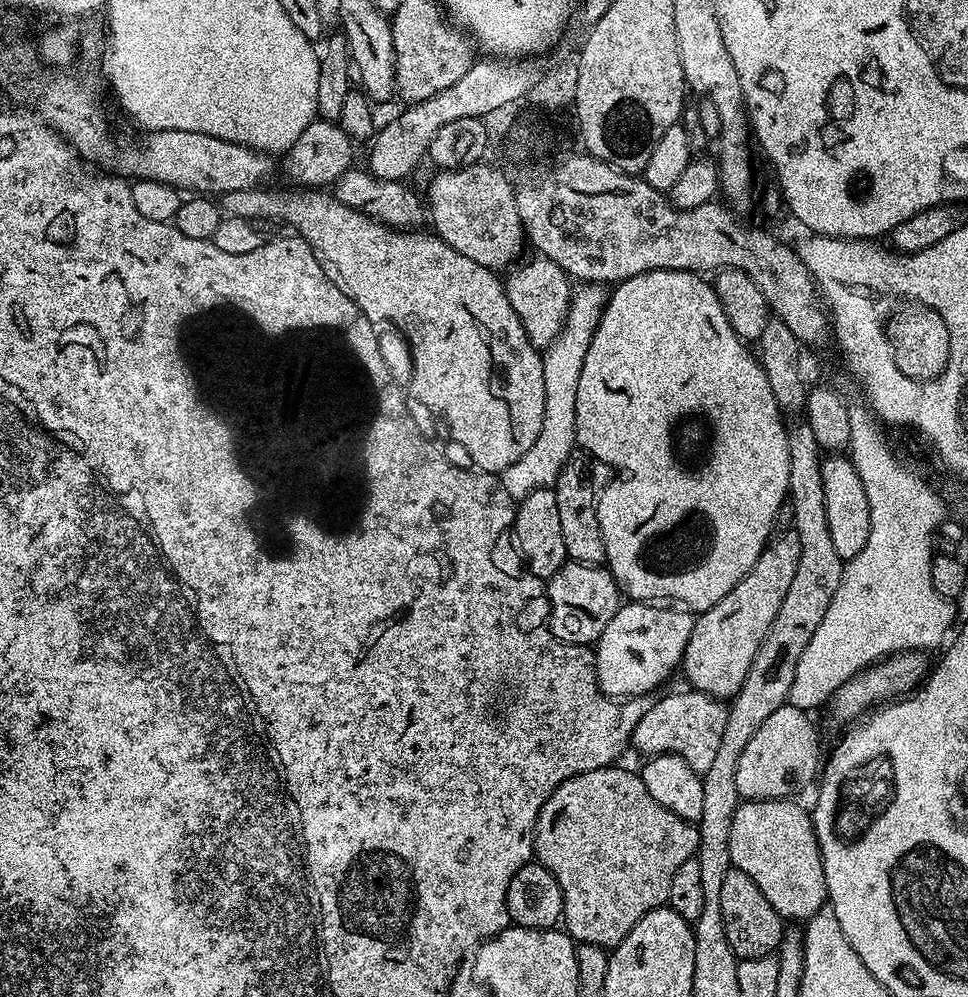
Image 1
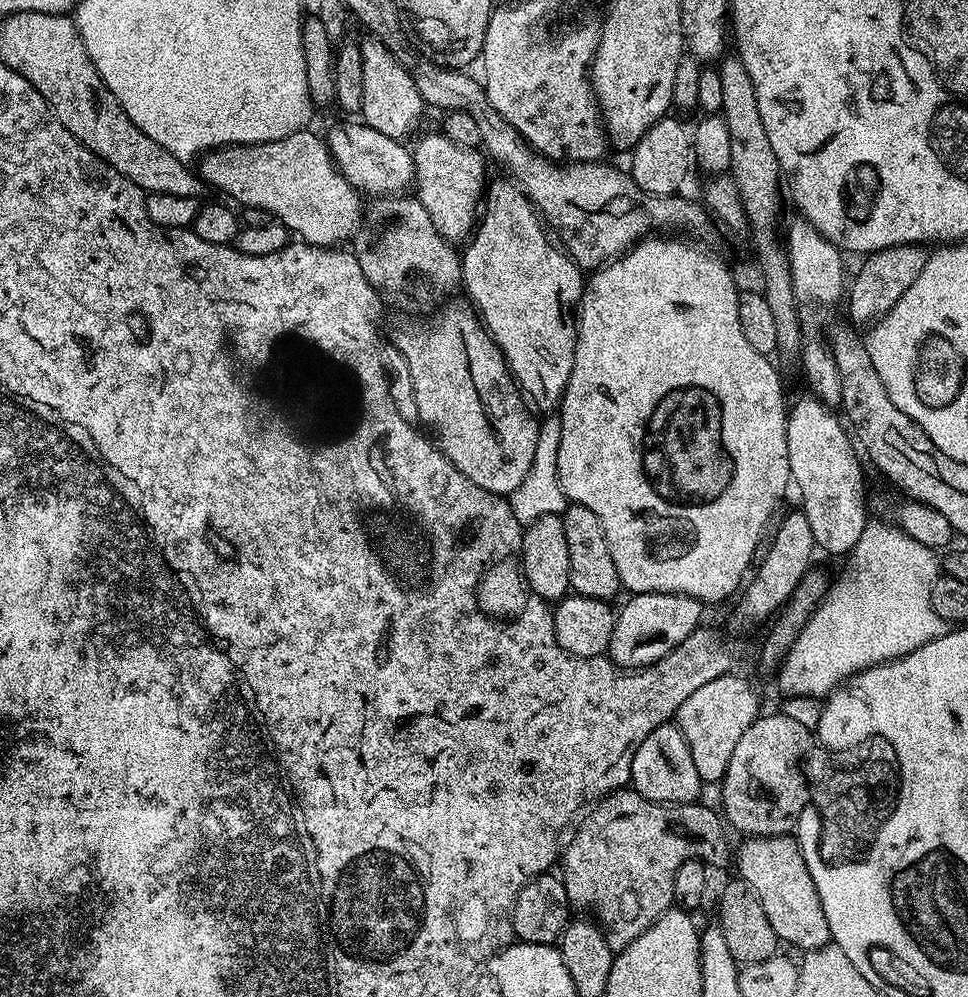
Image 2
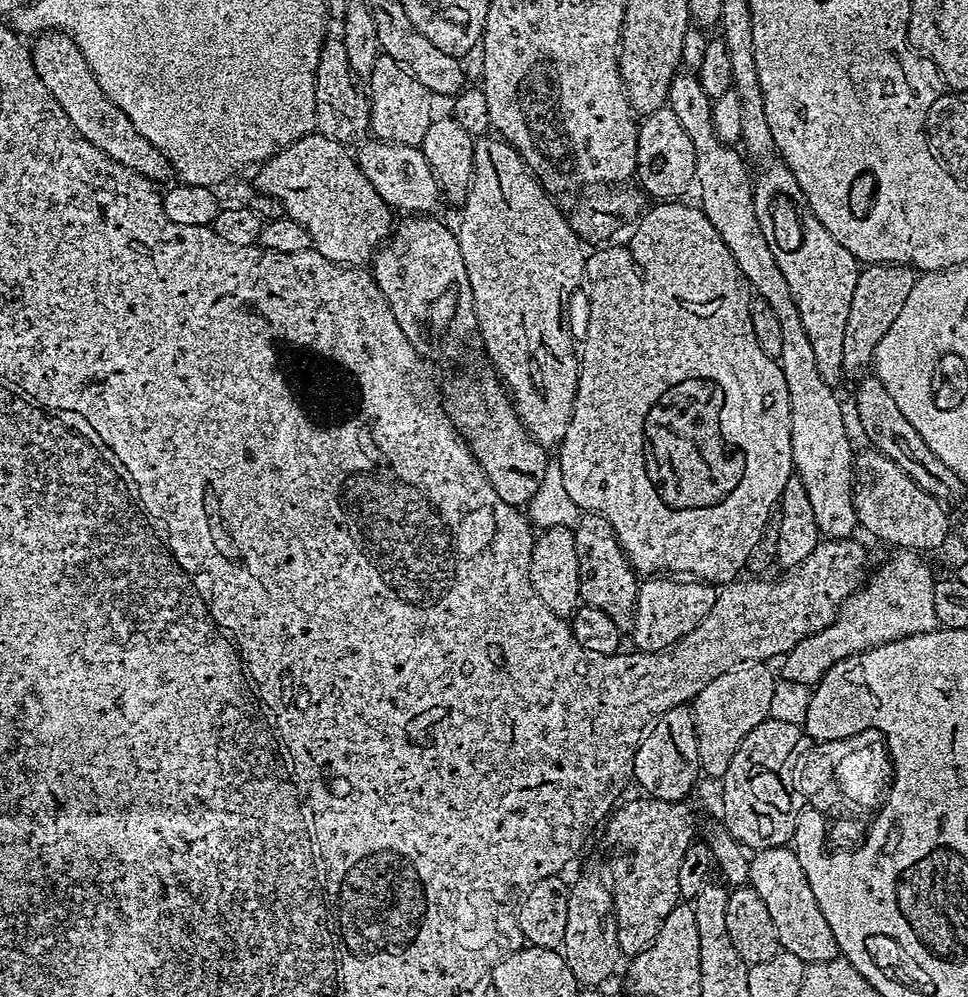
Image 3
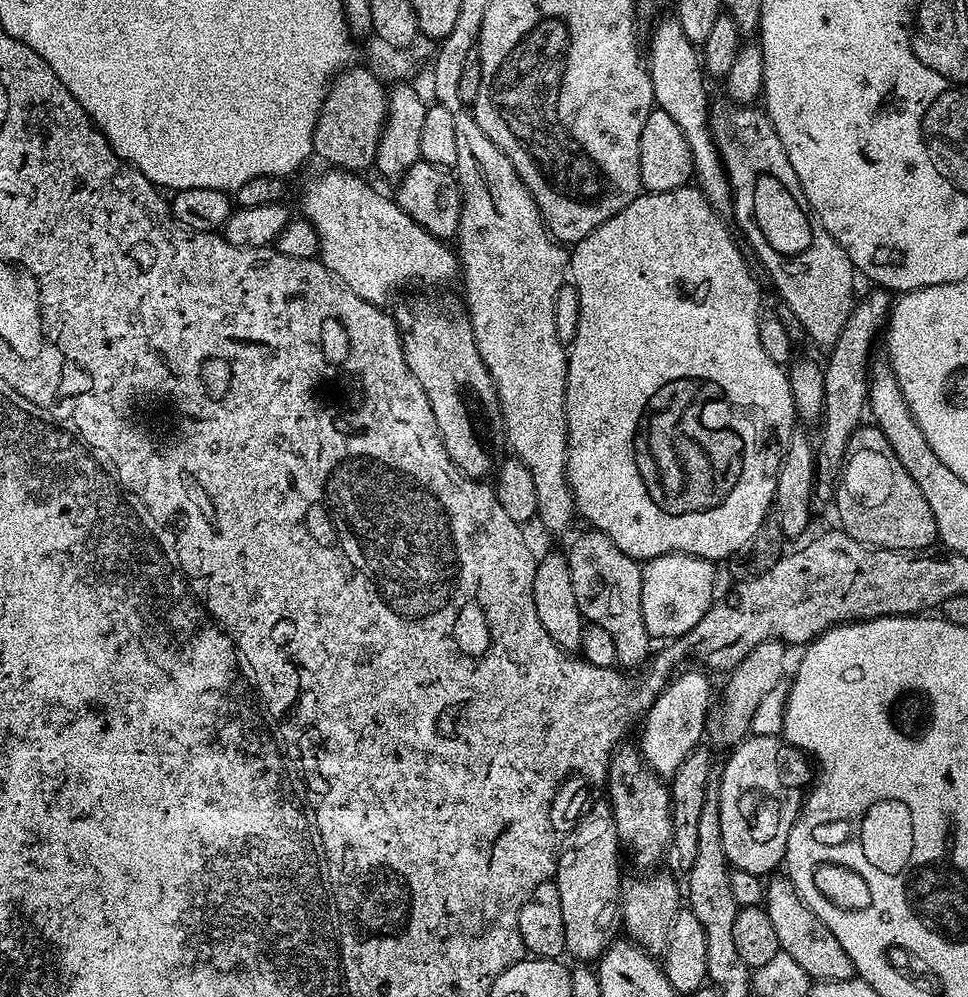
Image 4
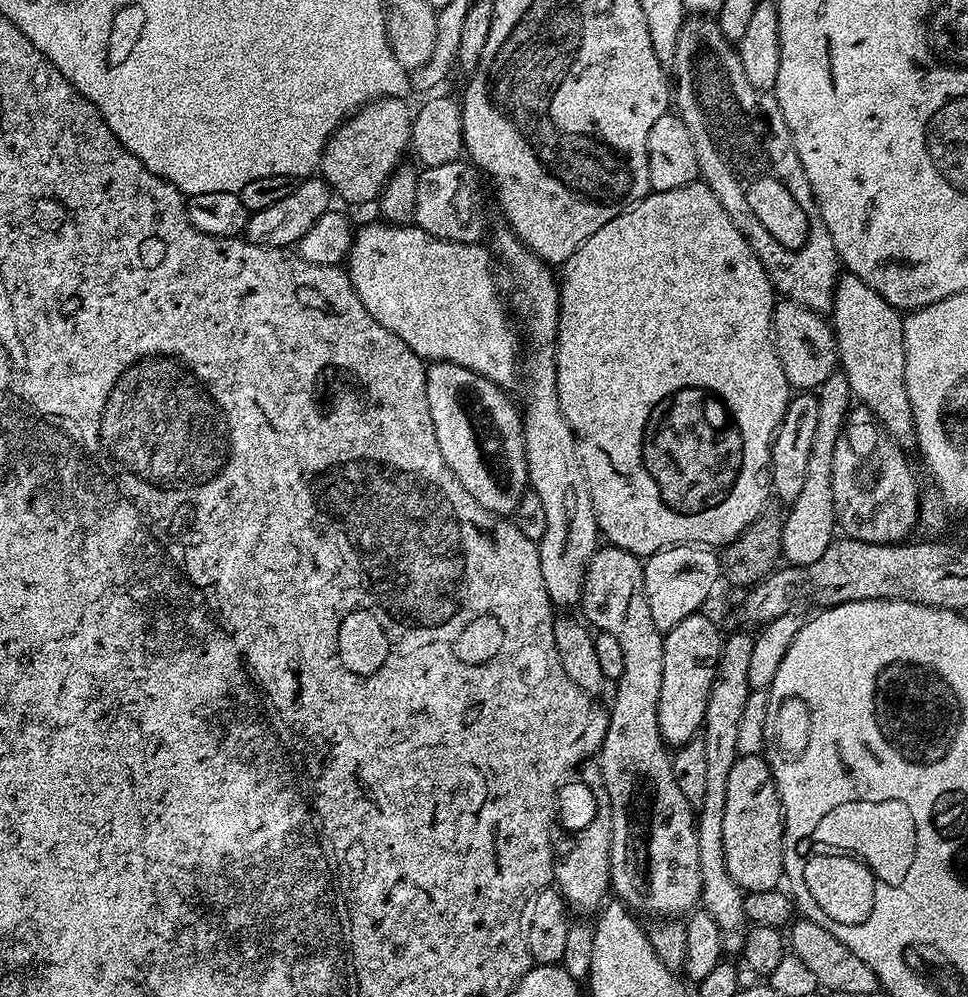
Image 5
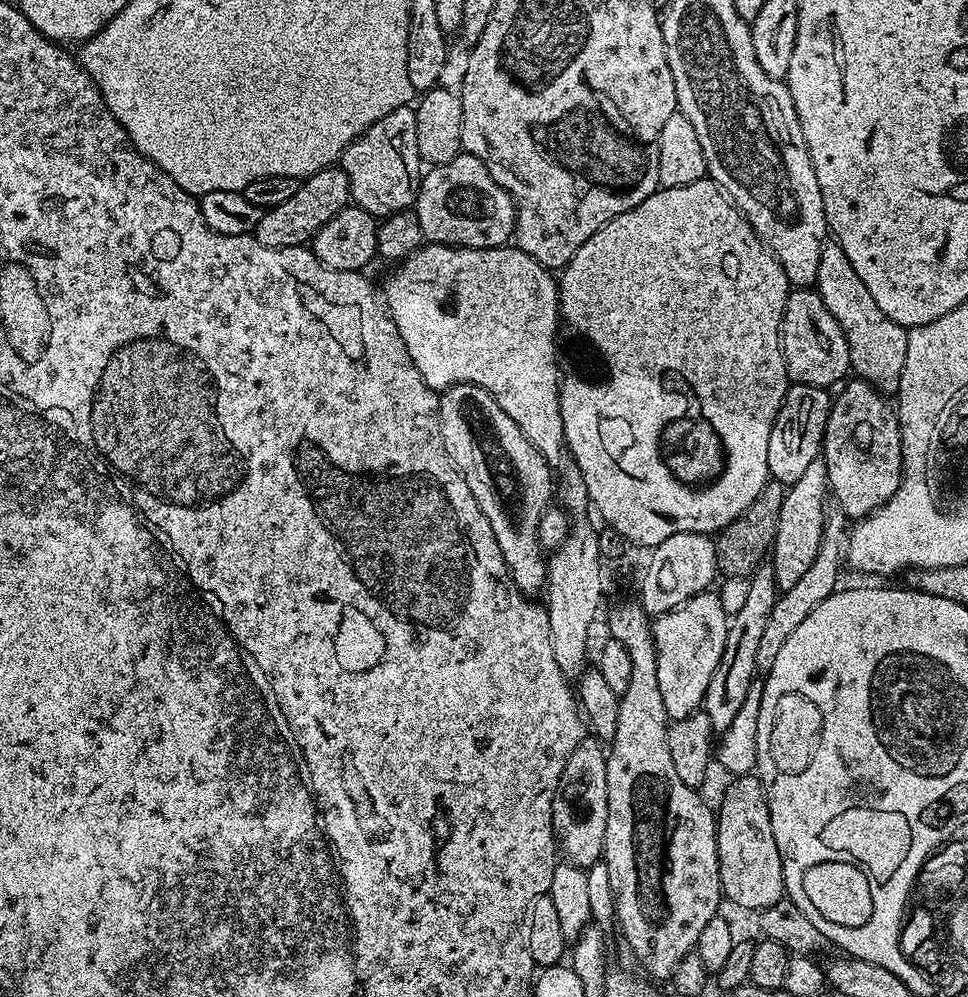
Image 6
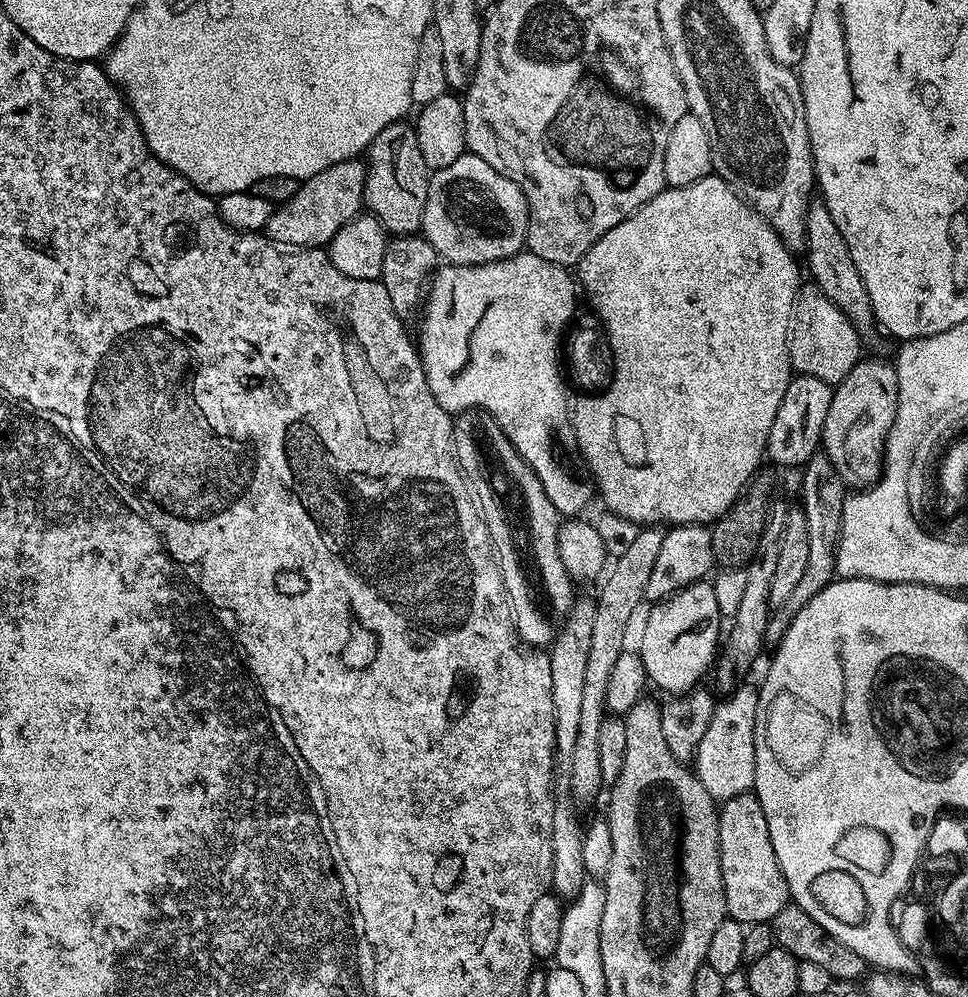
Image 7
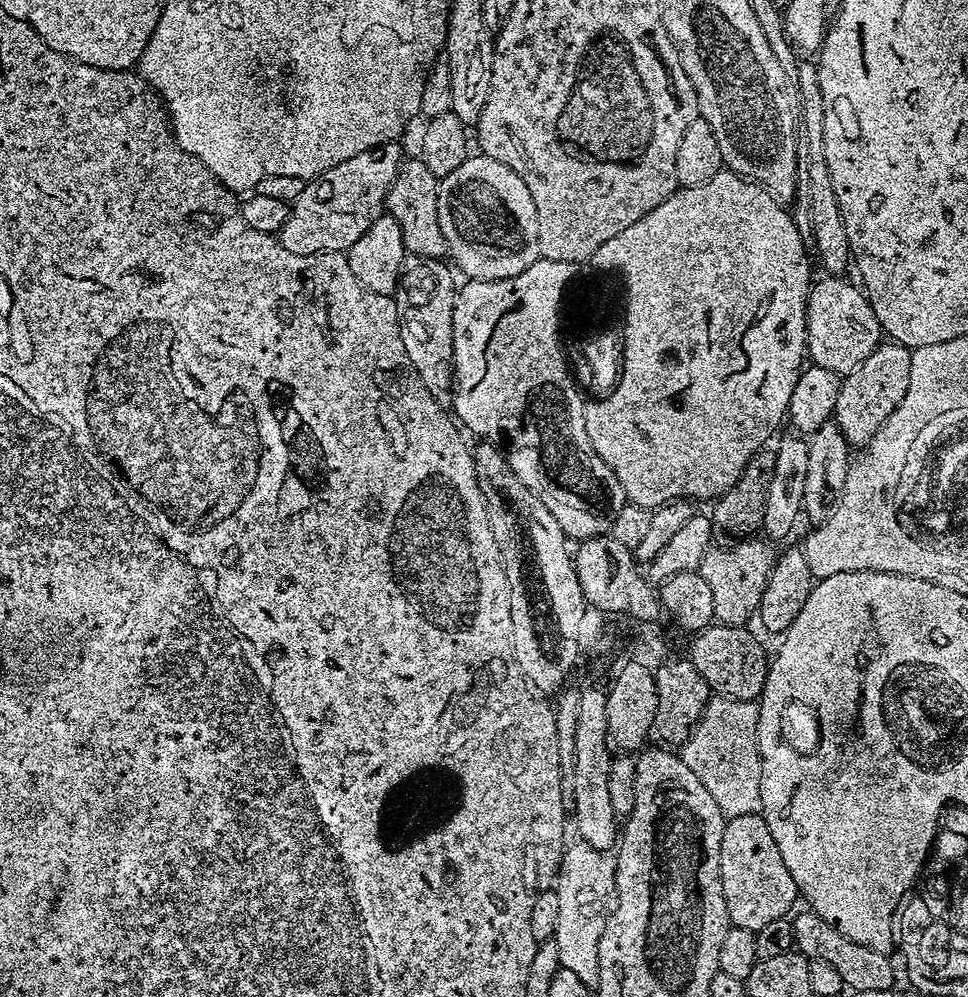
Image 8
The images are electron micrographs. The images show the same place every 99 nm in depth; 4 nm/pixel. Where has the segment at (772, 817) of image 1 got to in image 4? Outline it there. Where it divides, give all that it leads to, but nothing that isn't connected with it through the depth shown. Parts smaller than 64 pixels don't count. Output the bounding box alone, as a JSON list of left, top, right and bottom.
[762,874,854,981]

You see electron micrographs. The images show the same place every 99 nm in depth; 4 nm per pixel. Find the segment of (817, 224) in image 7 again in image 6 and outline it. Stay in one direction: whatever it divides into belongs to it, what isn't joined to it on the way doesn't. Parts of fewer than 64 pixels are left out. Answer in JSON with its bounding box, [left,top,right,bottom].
[814,243,909,397]

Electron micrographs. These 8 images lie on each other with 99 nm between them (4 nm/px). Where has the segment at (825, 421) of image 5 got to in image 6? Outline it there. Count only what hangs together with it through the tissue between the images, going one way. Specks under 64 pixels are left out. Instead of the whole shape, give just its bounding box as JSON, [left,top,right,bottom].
[770,459,830,590]

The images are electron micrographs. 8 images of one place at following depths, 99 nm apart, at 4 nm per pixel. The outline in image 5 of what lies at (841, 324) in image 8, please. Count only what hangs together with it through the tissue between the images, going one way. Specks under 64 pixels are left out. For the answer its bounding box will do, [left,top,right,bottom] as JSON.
[772,298,838,390]

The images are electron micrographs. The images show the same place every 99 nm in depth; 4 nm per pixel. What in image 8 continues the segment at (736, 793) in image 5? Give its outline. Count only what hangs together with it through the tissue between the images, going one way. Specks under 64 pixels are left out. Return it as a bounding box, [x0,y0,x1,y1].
[720,812,798,933]

